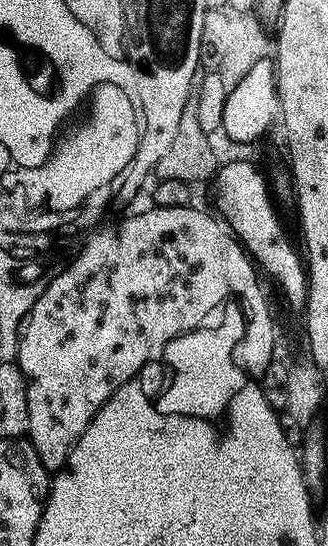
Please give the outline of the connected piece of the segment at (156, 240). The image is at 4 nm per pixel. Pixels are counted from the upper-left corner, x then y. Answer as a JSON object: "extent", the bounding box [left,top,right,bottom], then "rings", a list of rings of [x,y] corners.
{"extent":[20,206,278,460],"rings":[[[174,206],[171,210],[152,210],[148,214],[142,214],[127,221],[119,221],[117,226],[120,228],[120,232],[116,233],[120,234],[120,236],[104,236],[102,233],[94,234],[95,239],[90,248],[96,250],[96,254],[86,256],[86,260],[81,257],[71,261],[65,267],[67,270],[54,283],[49,283],[46,286],[44,296],[36,304],[36,308],[26,320],[22,340],[22,353],[20,355],[20,365],[26,371],[26,383],[28,384],[30,434],[32,435],[34,448],[43,460],[49,459],[49,454],[63,453],[62,455],[65,455],[68,447],[76,438],[76,430],[74,434],[74,430],[69,424],[72,422],[90,423],[113,395],[112,388],[114,384],[124,382],[135,375],[136,372],[140,372],[140,368],[144,368],[144,364],[148,360],[155,359],[155,355],[158,354],[159,350],[163,349],[169,338],[173,338],[174,334],[181,333],[181,330],[189,330],[190,327],[199,322],[203,310],[212,308],[217,303],[235,299],[241,303],[242,309],[247,314],[246,341],[241,343],[240,348],[234,352],[235,362],[240,364],[240,368],[247,375],[256,376],[255,379],[258,380],[262,379],[265,372],[276,360],[276,354],[274,353],[278,350],[278,330],[274,327],[273,316],[270,315],[270,302],[266,299],[266,294],[262,291],[261,284],[258,283],[258,278],[260,279],[259,271],[256,269],[250,255],[243,250],[241,242],[234,237],[230,227],[219,221],[213,213],[211,214],[205,214],[202,210],[189,210],[186,206]]]}

